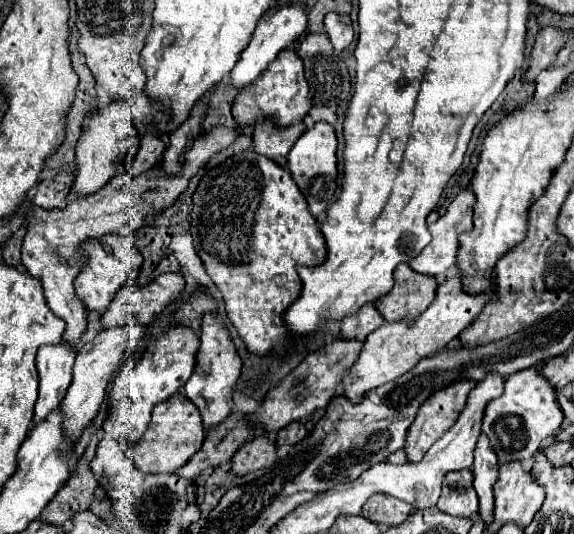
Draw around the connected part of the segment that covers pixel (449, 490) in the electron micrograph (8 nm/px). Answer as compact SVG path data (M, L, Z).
M471 469L453 471L445 477L443 493L437 503L441 511L457 517L477 517L477 503Z

